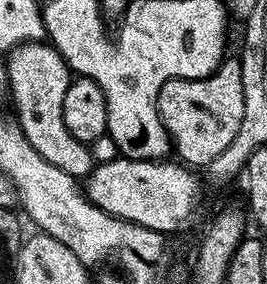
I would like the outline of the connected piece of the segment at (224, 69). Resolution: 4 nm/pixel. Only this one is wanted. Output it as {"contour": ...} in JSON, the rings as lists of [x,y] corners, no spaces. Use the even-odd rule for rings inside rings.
{"contour":[[[237,57],[227,59],[205,79],[168,79],[157,98],[157,108],[165,123],[165,128],[169,130],[175,155],[177,151],[176,158],[193,169],[208,168],[209,163],[215,161],[215,157],[219,157],[219,153],[223,153],[223,149],[227,149],[231,141],[235,141],[235,133],[239,133],[239,125],[243,125],[245,94],[243,93],[241,61]]]}

